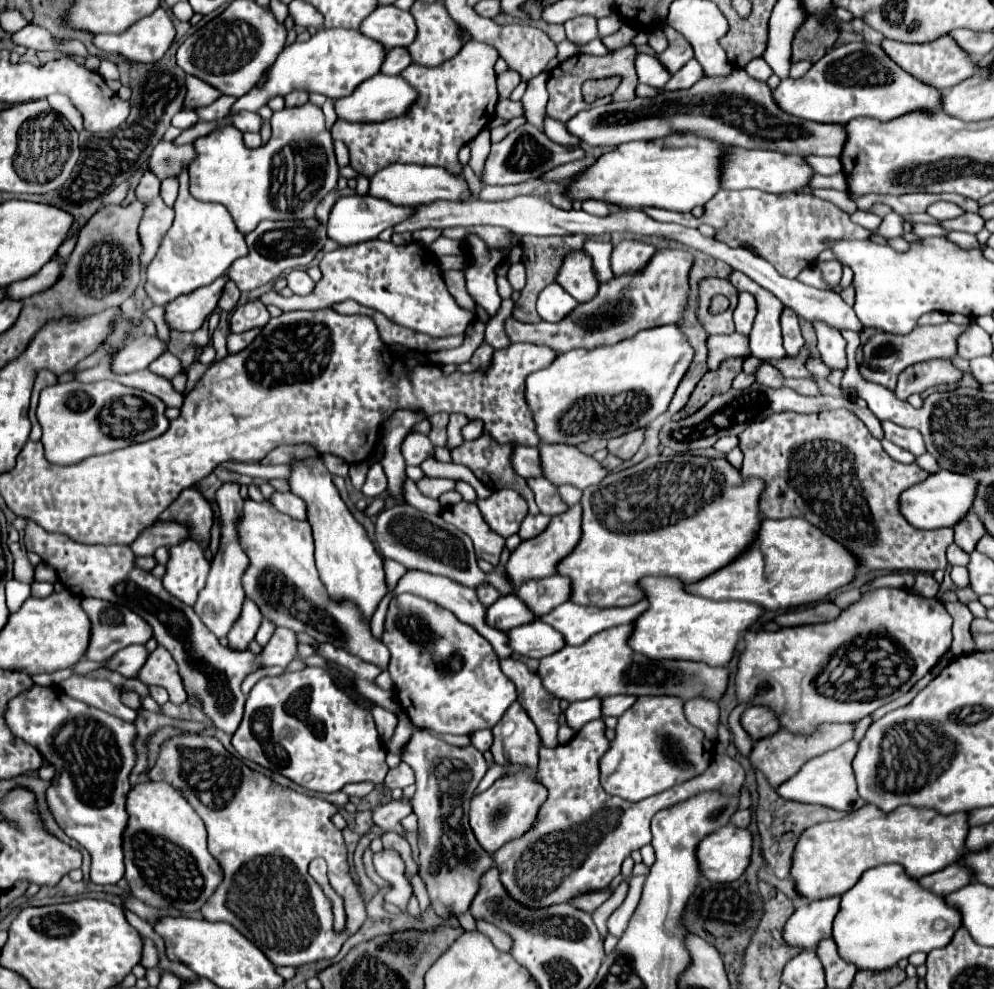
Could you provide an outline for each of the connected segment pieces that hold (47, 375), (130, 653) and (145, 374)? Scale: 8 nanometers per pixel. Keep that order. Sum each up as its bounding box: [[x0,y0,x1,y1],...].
[[34,369,58,393],[104,645,148,679],[118,369,182,407]]

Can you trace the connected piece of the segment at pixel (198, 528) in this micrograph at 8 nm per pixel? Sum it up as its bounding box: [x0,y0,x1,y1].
[158,487,214,543]

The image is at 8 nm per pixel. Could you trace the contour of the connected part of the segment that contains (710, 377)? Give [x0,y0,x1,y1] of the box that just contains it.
[674,359,742,419]

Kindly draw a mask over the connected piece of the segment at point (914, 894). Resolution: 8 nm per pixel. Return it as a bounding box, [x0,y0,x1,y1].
[832,865,962,971]

